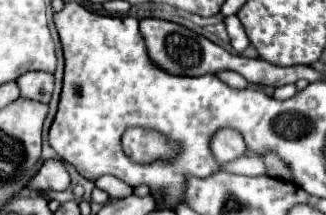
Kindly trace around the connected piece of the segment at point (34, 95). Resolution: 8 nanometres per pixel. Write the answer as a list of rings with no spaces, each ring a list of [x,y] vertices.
[[[26,72],[16,80],[16,84],[20,88],[22,98],[40,100],[40,102],[46,102],[46,104],[50,100],[52,88],[54,88],[52,74],[46,74],[46,72]]]

